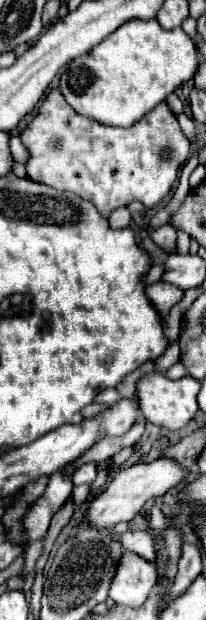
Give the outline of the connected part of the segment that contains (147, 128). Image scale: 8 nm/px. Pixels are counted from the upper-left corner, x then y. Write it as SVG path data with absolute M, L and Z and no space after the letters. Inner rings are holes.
M58 88L48 92L36 118L20 138L30 150L30 160L26 164L30 180L48 184L58 190L76 192L78 196L96 204L96 208L100 208L102 216L106 218L114 208L126 206L132 200L140 200L146 208L160 204L170 194L174 182L178 180L180 168L190 156L190 140L186 138L176 116L168 110L166 104L160 104L160 108L148 112L148 116L144 116L144 120L136 122L132 128L110 128L84 114L78 114L70 104L66 104Z

